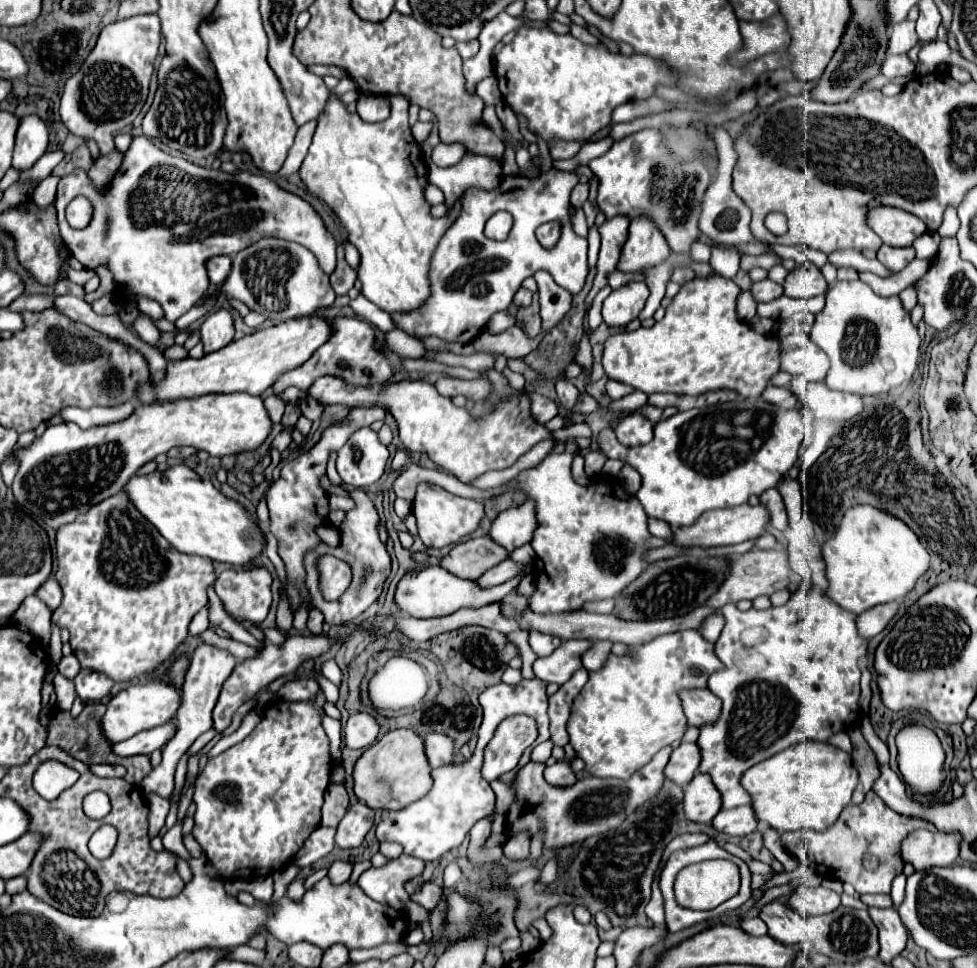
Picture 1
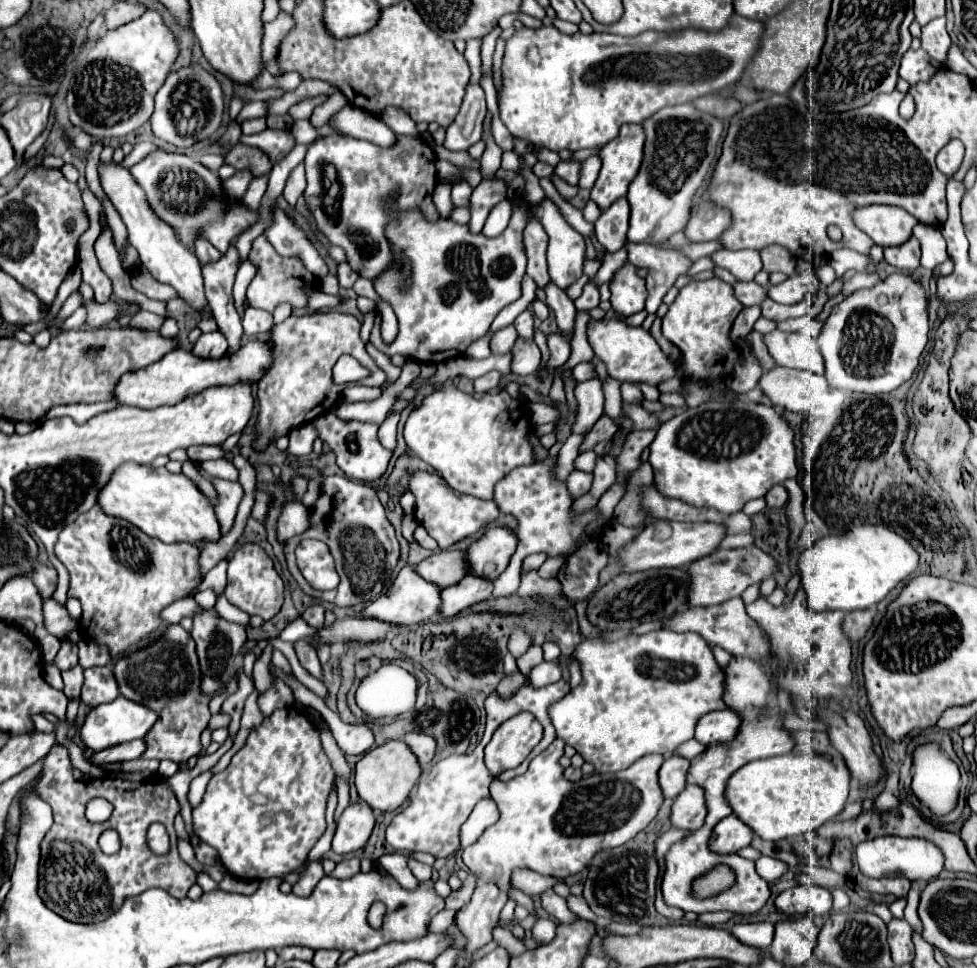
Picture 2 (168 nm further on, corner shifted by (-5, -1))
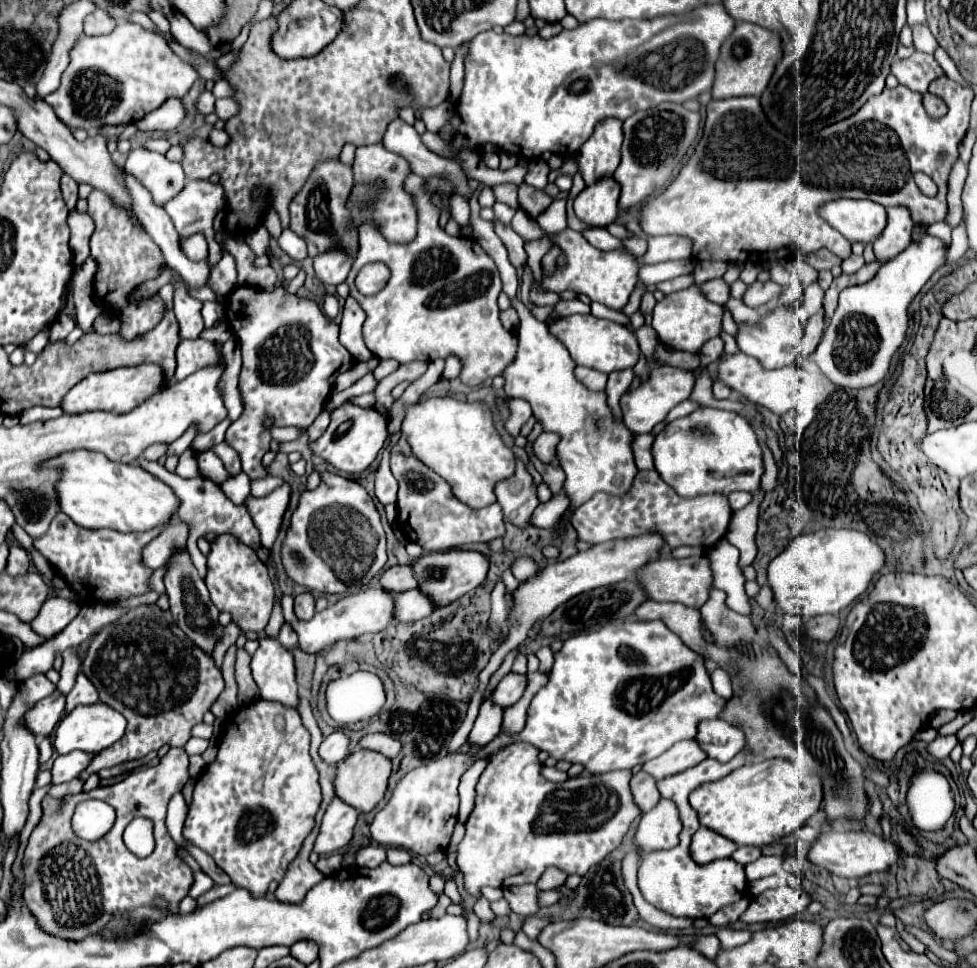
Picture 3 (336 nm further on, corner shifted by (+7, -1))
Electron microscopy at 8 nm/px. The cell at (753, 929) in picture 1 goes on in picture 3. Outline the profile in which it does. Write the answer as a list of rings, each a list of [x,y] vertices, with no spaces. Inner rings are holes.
[[[720,928],[716,932],[722,948],[736,948],[736,946],[742,946],[746,942],[750,942],[750,932],[748,930],[734,930],[734,928]]]

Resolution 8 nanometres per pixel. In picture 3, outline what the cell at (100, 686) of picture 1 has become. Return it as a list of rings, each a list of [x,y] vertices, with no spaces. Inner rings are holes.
[[[80,672],[78,678],[76,678],[74,688],[70,690],[70,694],[68,694],[68,698],[66,698],[66,710],[70,712],[70,710],[74,710],[74,708],[80,706],[80,704],[96,704],[96,702],[98,702],[98,690],[96,690],[94,684],[92,684],[86,676],[82,676],[82,672]]]

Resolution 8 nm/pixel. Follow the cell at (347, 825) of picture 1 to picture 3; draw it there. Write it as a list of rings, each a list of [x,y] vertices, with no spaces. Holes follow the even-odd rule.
[[[334,798],[322,818],[314,852],[322,856],[322,854],[332,854],[344,848],[352,840],[356,820],[358,820],[358,810],[342,802],[340,798]]]

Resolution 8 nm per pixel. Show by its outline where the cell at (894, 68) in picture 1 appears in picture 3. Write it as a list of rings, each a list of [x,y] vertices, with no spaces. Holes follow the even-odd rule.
[[[914,52],[910,58],[894,62],[892,74],[898,78],[900,84],[908,86],[910,90],[926,94],[930,82],[936,80],[938,76],[942,76],[944,72],[942,72],[942,68],[938,66],[938,62],[934,60],[932,54]]]

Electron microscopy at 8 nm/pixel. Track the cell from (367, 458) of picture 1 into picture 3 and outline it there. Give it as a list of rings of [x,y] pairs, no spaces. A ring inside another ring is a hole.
[[[342,404],[332,412],[328,430],[316,442],[310,444],[310,450],[316,456],[324,458],[328,464],[332,464],[336,470],[342,470],[348,474],[360,474],[376,460],[386,438],[388,438],[386,418],[382,418],[374,408],[364,410],[352,404]]]

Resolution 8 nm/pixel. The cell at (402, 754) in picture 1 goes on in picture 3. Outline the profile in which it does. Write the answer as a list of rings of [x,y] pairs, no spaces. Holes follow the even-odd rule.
[[[354,750],[346,760],[340,762],[334,790],[340,800],[354,806],[358,812],[370,812],[386,794],[388,790],[388,778],[392,774],[392,762],[384,754],[378,754],[374,750]]]

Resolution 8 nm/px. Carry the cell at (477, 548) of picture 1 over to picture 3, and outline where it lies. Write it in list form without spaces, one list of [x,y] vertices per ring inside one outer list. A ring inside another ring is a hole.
[[[398,564],[398,566],[388,568],[380,578],[380,586],[390,590],[390,592],[396,592],[396,594],[418,588],[418,580],[414,576],[412,564],[406,564],[406,566]]]

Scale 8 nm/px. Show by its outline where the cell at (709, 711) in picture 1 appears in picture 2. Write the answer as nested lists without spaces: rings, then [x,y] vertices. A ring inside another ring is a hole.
[[[716,710],[704,714],[696,724],[696,738],[704,746],[728,744],[736,738],[740,728],[740,718],[730,710]]]

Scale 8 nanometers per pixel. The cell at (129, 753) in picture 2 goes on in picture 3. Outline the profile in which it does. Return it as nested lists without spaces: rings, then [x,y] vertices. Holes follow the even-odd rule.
[[[70,752],[70,754],[58,756],[52,768],[52,782],[60,784],[60,782],[70,782],[72,778],[78,778],[94,758],[96,758],[96,752]]]

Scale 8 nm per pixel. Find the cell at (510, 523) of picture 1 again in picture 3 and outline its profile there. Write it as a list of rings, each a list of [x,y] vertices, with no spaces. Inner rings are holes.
[[[444,550],[444,552],[426,554],[424,558],[412,562],[412,566],[414,566],[414,574],[418,576],[418,590],[430,596],[436,596],[434,600],[440,606],[446,606],[452,600],[458,600],[460,596],[464,596],[466,592],[478,588],[486,580],[490,562],[488,562],[488,556],[476,550]]]

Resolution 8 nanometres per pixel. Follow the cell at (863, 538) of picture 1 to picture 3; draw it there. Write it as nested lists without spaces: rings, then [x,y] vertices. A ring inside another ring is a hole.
[[[826,528],[812,534],[800,534],[782,554],[778,554],[768,566],[768,582],[774,588],[774,598],[786,614],[796,614],[800,618],[812,618],[820,614],[838,614],[846,606],[854,604],[870,586],[874,574],[878,574],[886,564],[884,550],[870,540],[860,530],[836,530]]]

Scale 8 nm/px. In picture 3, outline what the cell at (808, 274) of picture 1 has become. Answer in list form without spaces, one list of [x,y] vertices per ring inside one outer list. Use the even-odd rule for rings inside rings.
[[[768,280],[768,282],[754,282],[748,286],[746,294],[744,294],[744,302],[752,308],[762,308],[764,304],[770,304],[772,300],[778,298],[778,294],[782,292],[782,286]]]

